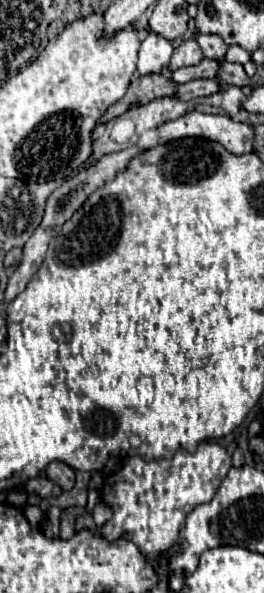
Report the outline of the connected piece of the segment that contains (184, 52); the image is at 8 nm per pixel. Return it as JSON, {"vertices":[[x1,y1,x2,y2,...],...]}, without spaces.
{"vertices":[[183,40,173,50,173,56,169,62,169,72,179,70,179,68,187,68,187,66,195,66,201,62,201,58,203,58,203,52,201,52,197,40]]}

